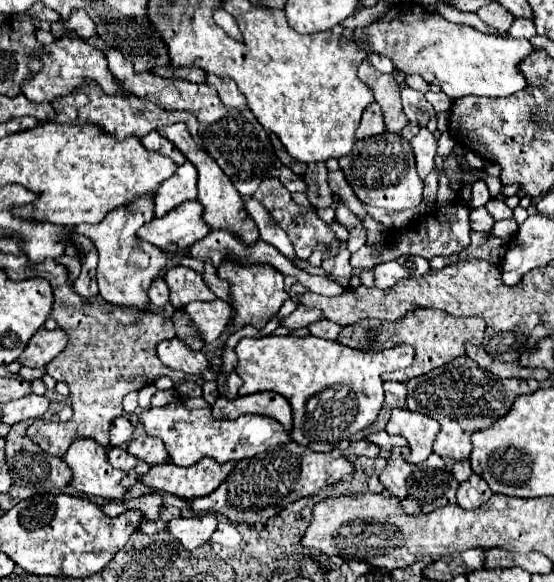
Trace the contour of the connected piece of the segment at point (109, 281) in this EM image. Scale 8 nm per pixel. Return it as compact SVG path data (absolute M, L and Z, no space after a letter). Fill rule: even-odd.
M136 197L132 205L124 205L124 209L114 209L104 217L100 225L78 225L74 231L80 235L86 235L92 239L100 253L100 263L98 263L98 289L104 301L110 301L114 305L124 305L124 307L136 307L136 309L148 309L148 287L154 281L154 277L160 273L160 269L166 265L166 253L148 243L140 241L136 237L136 231L146 225L148 221L154 219L154 201L148 201L148 197ZM132 249L140 249L148 253L148 267L138 269L128 265L128 257Z

